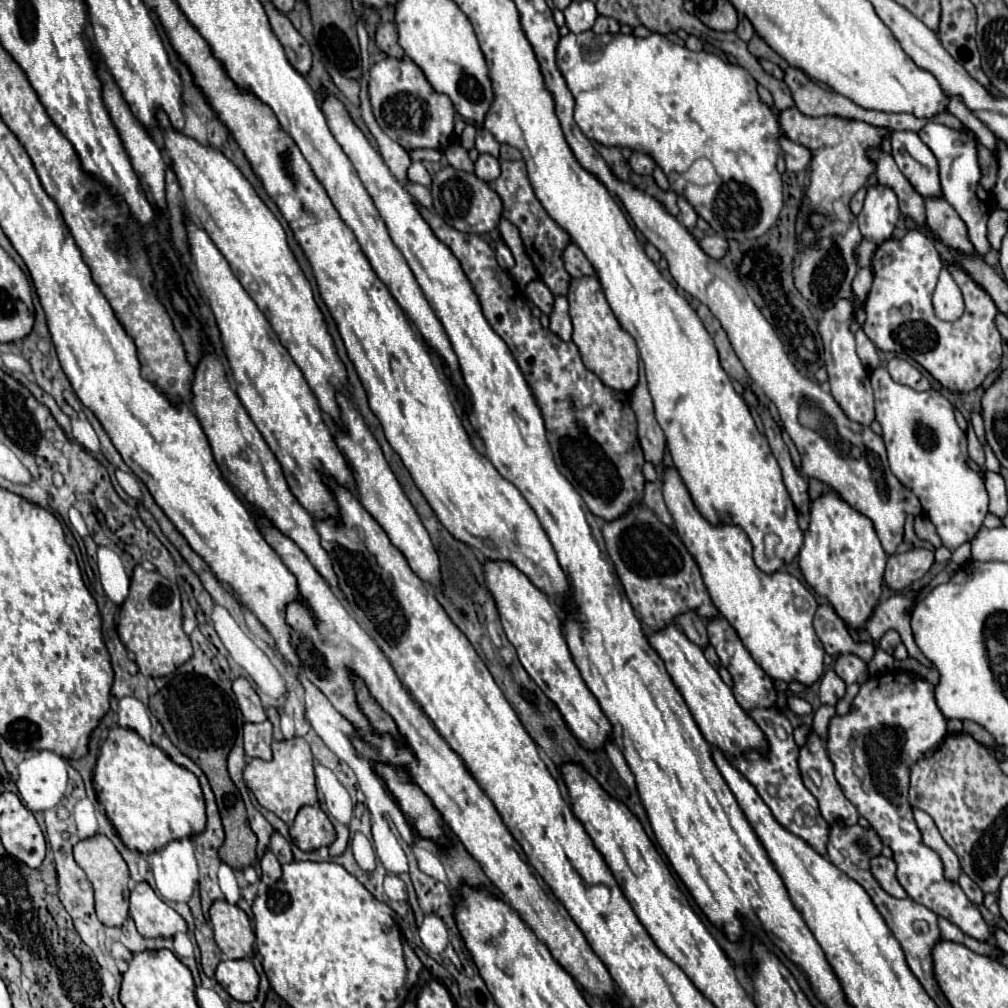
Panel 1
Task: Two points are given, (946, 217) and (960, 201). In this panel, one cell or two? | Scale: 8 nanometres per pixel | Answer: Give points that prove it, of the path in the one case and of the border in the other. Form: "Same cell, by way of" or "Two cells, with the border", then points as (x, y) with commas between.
Two cells, with the border (942, 196), (965, 222), (969, 241), (972, 241), (975, 252)

